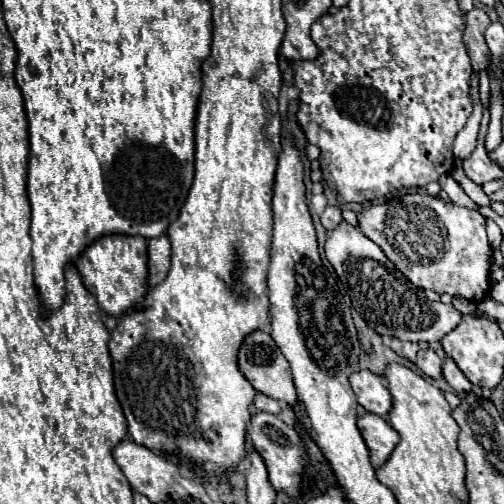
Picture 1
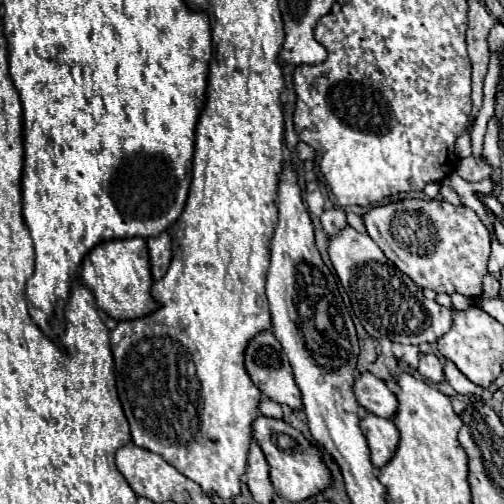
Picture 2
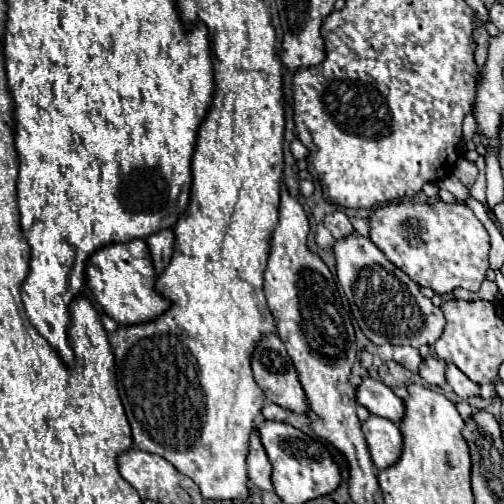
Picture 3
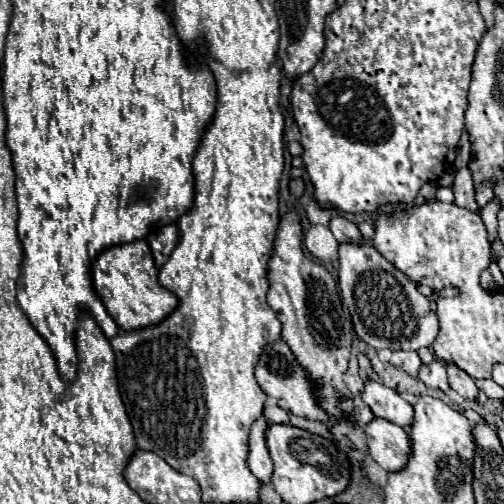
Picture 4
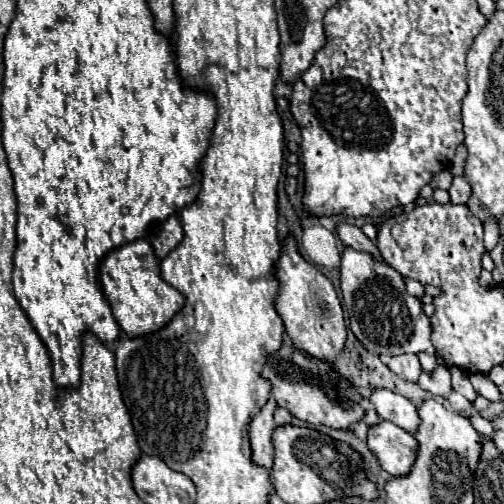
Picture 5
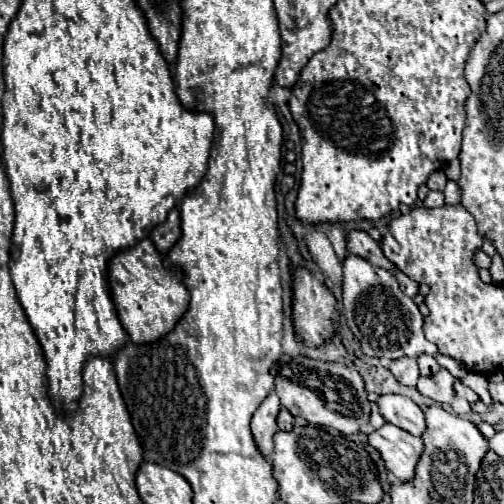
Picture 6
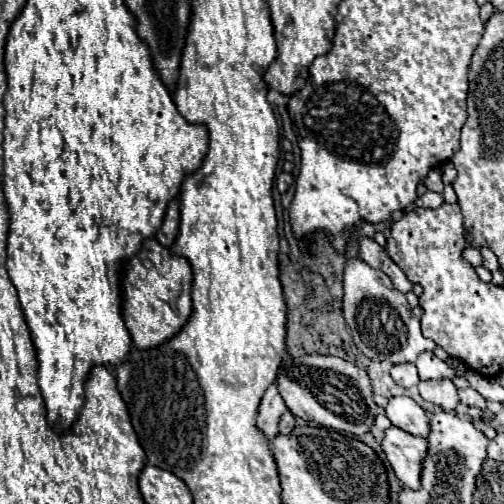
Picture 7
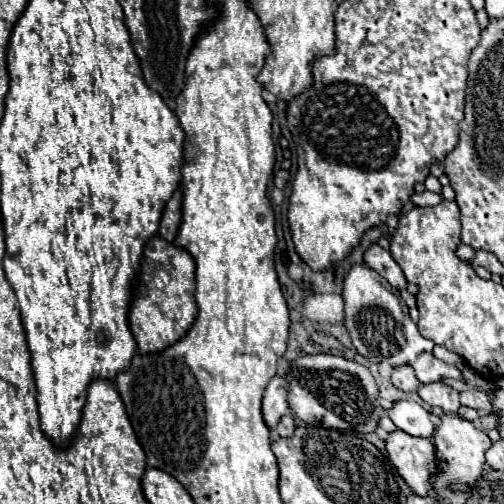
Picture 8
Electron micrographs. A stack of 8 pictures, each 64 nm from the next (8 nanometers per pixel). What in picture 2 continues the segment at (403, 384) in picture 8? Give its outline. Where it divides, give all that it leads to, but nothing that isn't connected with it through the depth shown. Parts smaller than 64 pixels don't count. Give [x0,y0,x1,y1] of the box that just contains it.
[394,344,420,368]

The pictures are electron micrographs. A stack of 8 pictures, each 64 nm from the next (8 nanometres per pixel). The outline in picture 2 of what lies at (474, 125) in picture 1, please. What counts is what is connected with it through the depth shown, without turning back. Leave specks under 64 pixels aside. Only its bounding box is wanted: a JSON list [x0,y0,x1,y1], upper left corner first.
[456,130,472,158]

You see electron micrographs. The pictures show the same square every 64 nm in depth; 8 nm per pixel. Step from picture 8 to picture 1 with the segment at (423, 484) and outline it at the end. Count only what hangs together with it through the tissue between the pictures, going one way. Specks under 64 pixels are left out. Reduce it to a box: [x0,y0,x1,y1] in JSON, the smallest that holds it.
[358,414,400,468]

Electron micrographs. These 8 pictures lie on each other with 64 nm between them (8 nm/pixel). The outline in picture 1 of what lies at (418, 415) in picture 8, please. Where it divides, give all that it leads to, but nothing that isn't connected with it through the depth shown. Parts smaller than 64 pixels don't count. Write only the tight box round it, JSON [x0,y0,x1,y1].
[350,370,392,418]

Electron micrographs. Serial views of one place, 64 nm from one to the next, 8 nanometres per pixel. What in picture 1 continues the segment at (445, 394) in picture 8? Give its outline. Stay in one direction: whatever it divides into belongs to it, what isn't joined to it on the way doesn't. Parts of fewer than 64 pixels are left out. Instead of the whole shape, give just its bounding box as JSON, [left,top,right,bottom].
[416,348,442,378]

